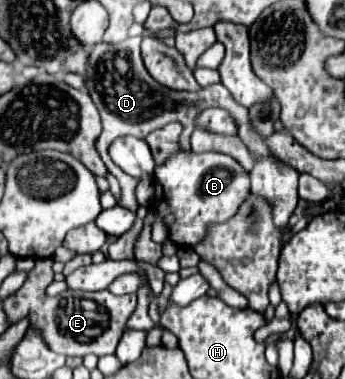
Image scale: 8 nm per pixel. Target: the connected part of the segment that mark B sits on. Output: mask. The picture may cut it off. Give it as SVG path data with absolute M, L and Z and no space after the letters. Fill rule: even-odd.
M174 153L164 165L156 167L154 177L158 179L156 199L150 208L154 210L148 211L134 249L136 259L148 263L151 259L156 264L163 256L162 245L151 239L154 212L164 219L170 241L176 245L194 247L204 241L208 225L232 219L250 195L250 173L238 165L234 157L224 153Z

